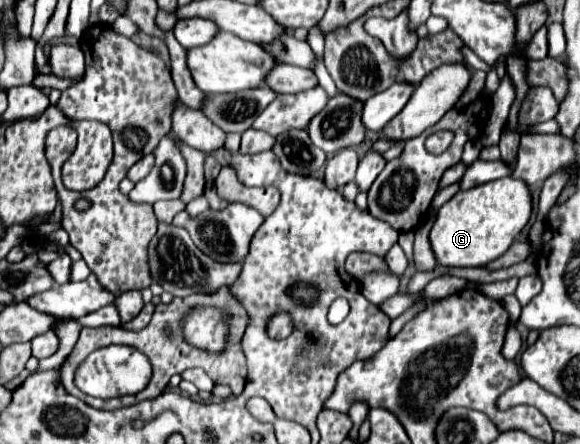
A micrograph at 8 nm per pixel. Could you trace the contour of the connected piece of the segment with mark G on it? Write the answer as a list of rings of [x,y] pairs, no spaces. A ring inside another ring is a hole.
[[[512,176],[494,180],[490,184],[480,184],[470,190],[460,190],[454,194],[436,214],[436,220],[430,230],[430,246],[436,256],[436,262],[446,268],[468,268],[468,266],[486,266],[498,256],[502,256],[514,238],[520,234],[520,230],[526,226],[532,212],[532,198],[530,190],[522,180],[514,180]]]

